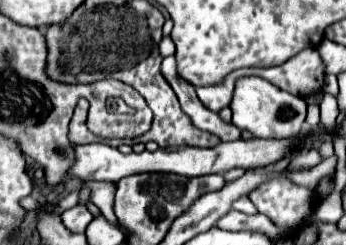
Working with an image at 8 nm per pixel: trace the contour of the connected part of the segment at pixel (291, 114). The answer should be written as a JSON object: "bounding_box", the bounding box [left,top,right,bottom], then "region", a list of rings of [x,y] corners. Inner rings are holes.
{"bounding_box":[231,76,307,140],"region":[[[247,76],[247,78],[237,80],[231,110],[233,110],[233,124],[237,128],[249,130],[257,138],[281,140],[281,138],[293,138],[301,132],[305,114],[307,114],[307,102],[299,96],[293,96],[293,94],[273,86],[271,82],[267,82],[263,78]]]}

